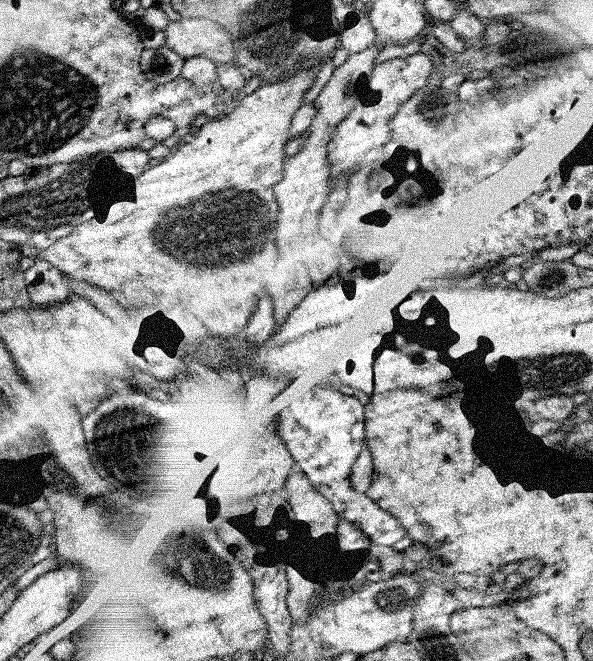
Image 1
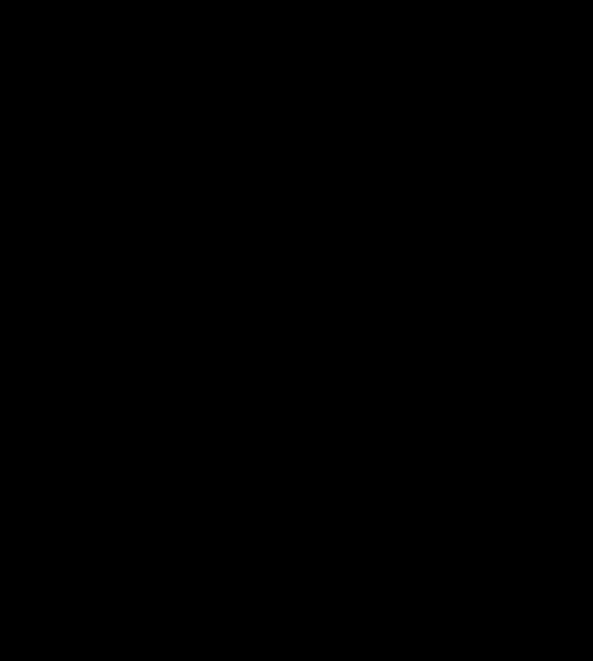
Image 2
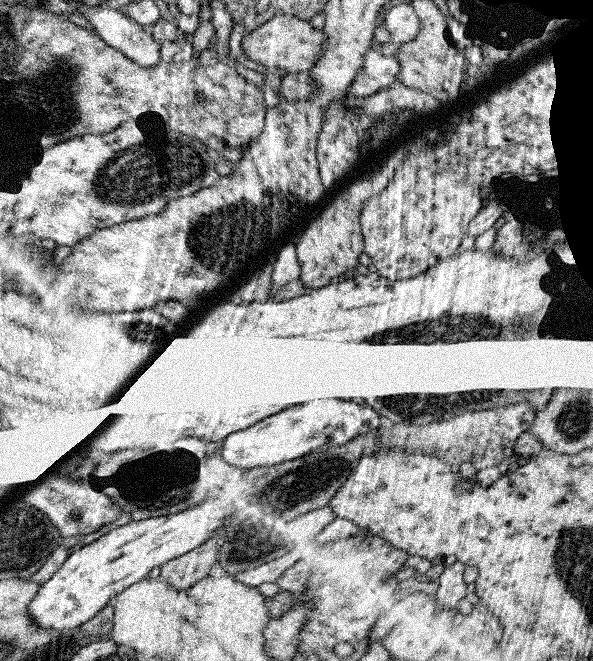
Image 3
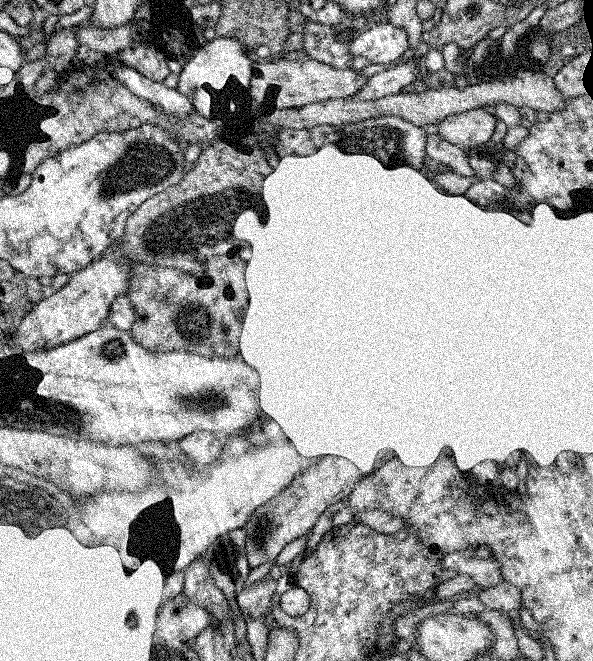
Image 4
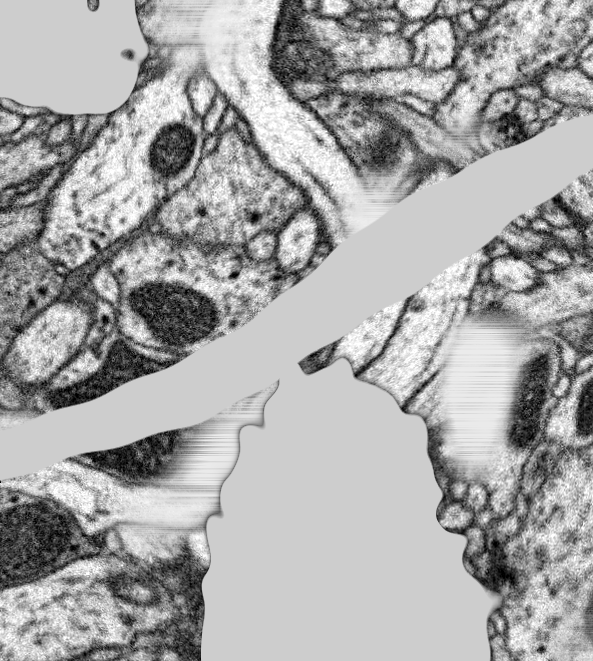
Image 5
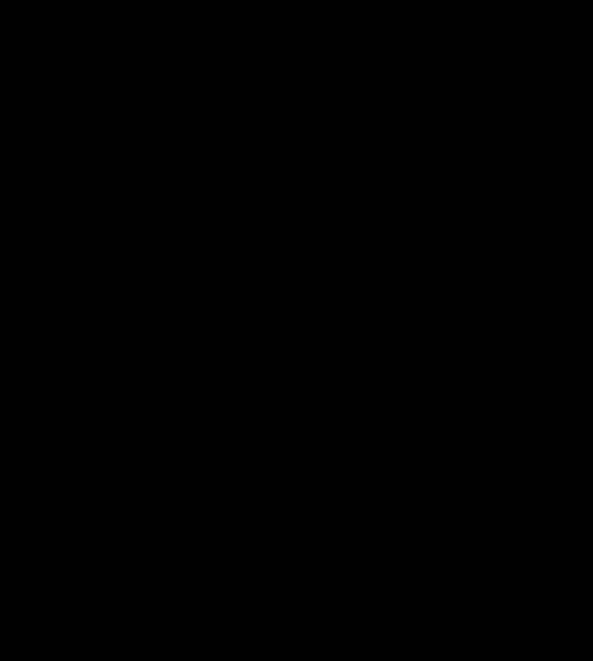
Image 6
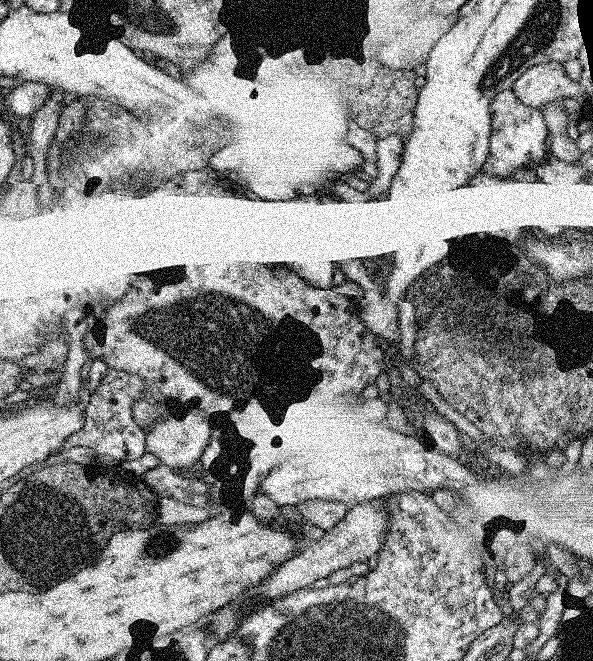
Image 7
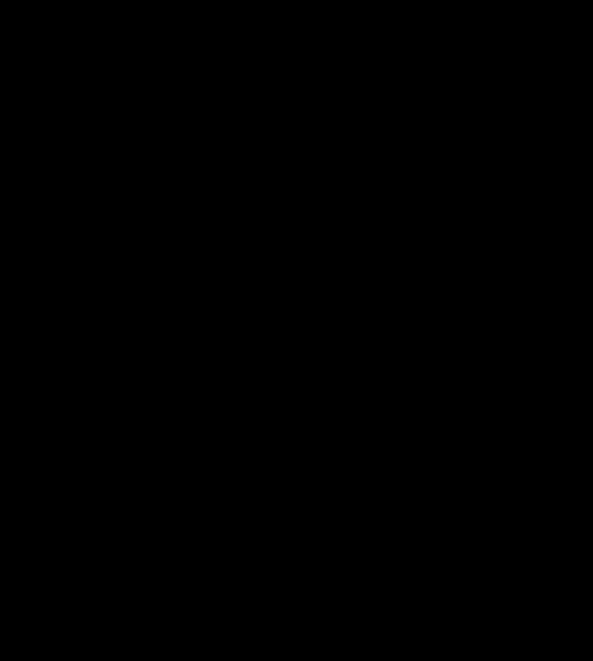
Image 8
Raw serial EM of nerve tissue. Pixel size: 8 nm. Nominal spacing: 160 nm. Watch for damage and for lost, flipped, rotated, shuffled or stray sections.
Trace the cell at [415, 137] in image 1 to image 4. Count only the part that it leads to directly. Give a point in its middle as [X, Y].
[466, 129]

